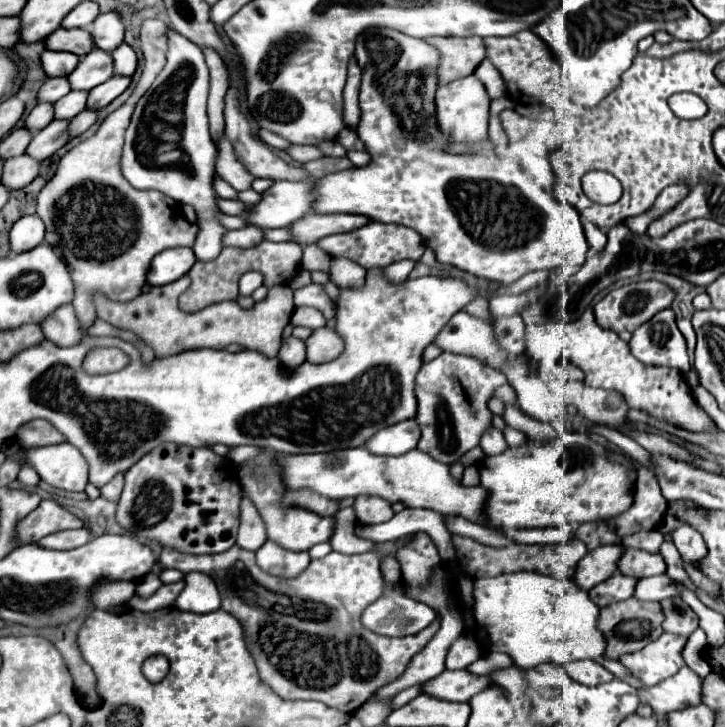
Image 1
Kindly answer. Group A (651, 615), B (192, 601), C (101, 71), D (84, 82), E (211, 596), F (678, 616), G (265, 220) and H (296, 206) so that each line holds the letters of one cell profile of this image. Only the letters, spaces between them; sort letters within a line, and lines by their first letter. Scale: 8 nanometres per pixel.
A
B E
C D
F
G H

